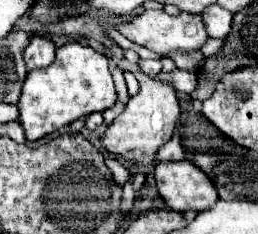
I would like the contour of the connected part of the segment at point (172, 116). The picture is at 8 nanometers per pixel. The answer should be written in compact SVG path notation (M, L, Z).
M125 58L120 61L119 68L122 71L130 71L136 76L140 85L140 93L136 97L130 97L126 109L106 129L102 137L102 147L118 157L124 157L126 161L148 165L148 163L154 163L154 155L158 147L162 147L172 137L172 131L180 117L178 95L170 83L158 77L144 75L137 64L130 63Z

